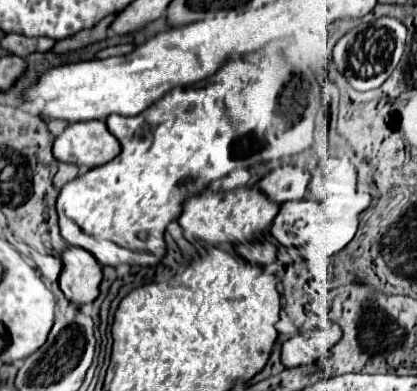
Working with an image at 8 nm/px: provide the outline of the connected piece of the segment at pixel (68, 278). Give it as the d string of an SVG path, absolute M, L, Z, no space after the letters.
M68 245L60 259L64 269L58 281L64 295L78 305L92 303L98 297L98 285L102 281L102 269L96 257L92 257L92 253L84 251L82 247Z

